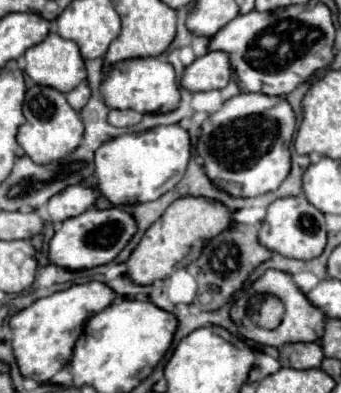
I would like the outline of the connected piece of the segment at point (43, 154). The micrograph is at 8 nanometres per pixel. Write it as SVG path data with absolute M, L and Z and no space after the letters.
M33 86L31 90L27 90L25 104L23 104L23 116L27 122L19 128L17 142L35 164L57 162L59 158L71 154L81 144L81 138L83 138L81 116L69 106L65 94L55 88Z

